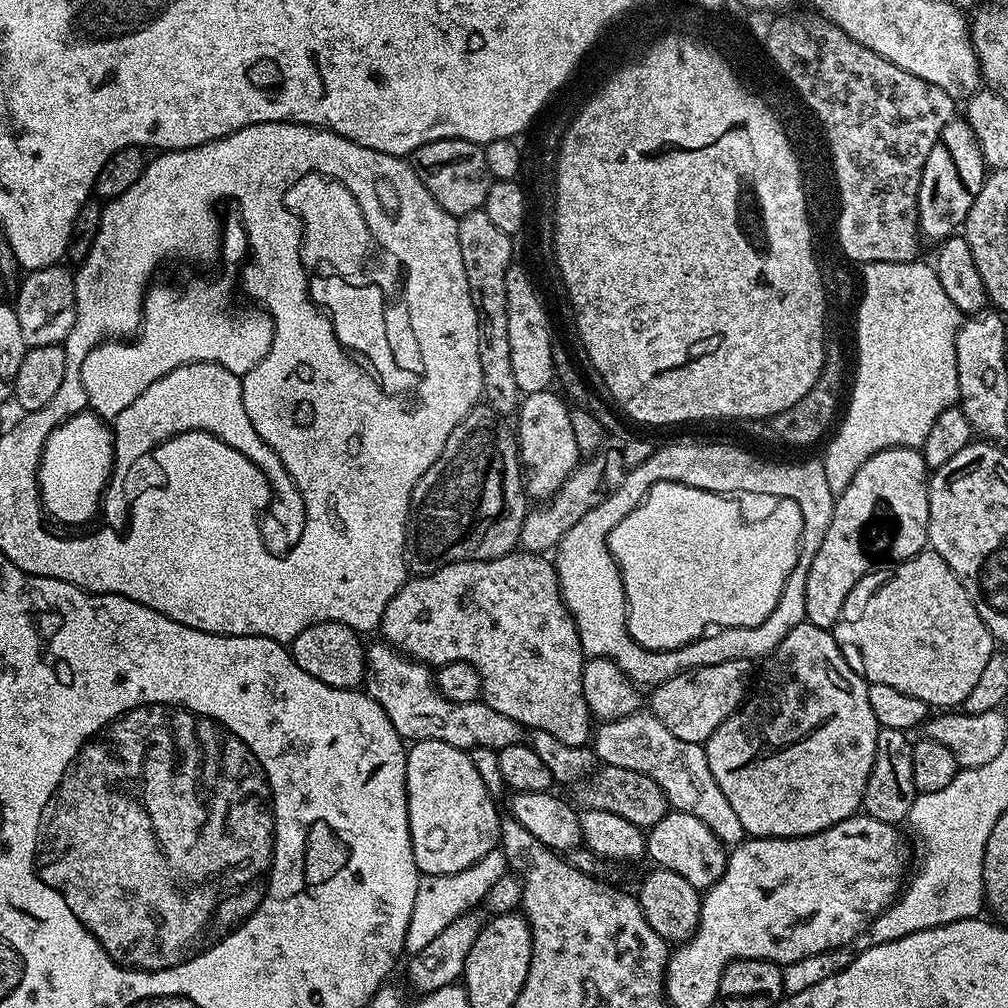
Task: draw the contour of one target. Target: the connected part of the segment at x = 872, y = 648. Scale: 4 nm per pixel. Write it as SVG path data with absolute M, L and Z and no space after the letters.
M931 550L919 552L909 560L899 561L889 576L880 580L878 590L874 591L862 605L854 610L856 614L845 610L837 622L834 635L846 662L859 676L869 684L884 683L902 690L902 694L911 694L913 698L922 698L932 710L952 710L963 705L966 694L974 690L986 662L990 662L994 651L994 641L986 622L978 614L966 586L958 582L954 570L946 566L940 555Z

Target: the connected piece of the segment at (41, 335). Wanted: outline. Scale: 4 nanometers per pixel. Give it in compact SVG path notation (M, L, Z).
M51 264L49 268L39 268L25 275L20 289L16 292L14 307L18 326L22 329L22 338L28 348L63 345L70 333L75 318L75 282L73 273L67 272L60 264Z

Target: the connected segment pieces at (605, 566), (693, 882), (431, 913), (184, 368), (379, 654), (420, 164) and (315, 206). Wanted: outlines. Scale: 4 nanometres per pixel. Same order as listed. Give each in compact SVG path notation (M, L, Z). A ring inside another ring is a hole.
M664 444L661 448L659 445L650 454L650 458L646 458L646 462L627 469L621 475L620 483L600 499L595 501L589 512L578 518L578 522L574 522L574 526L570 526L570 530L566 530L554 549L560 596L578 630L585 657L606 658L618 665L633 684L651 690L691 668L718 666L718 662L735 660L763 661L772 655L782 638L794 630L794 626L805 623L806 574L810 574L810 562L814 562L814 554L818 554L818 546L822 546L822 538L826 538L826 530L830 530L830 518L836 505L836 497L826 482L823 459L779 464L776 460L763 460L732 444ZM658 482L678 482L702 490L729 494L771 490L776 496L785 496L798 502L804 523L800 539L800 561L794 566L790 578L786 578L782 598L778 598L778 606L774 606L766 622L749 628L716 628L691 640L686 646L665 652L644 649L638 646L638 642L634 642L634 638L630 638L626 594L620 567L608 549L608 535L614 526L618 526L618 522L622 522L622 518L626 518L626 514L630 514L630 510L644 501L650 486Z
M675 810L668 811L657 825L647 829L646 856L653 860L651 863L655 867L674 870L674 874L686 878L686 882L698 890L713 888L718 878L722 878L728 861L726 845L716 837L714 830L710 830L710 826L706 826L706 822L694 818L694 814Z
M497 846L472 866L458 870L457 873L421 875L418 894L414 894L414 914L410 914L410 926L406 926L404 952L411 954L422 950L422 946L438 938L438 934L442 934L442 930L446 930L446 926L450 926L454 918L458 918L463 912L473 911L477 907L476 903L479 900L481 903L487 897L490 886L494 886L494 882L498 882L498 878L505 876L508 871L504 849Z
M183 364L170 374L158 378L158 382L150 382L122 414L114 421L114 443L116 459L112 469L112 478L104 489L102 501L102 520L107 527L120 530L128 523L130 515L130 495L126 492L126 472L134 458L141 458L147 452L159 448L171 436L183 432L209 432L214 434L226 446L234 446L240 454L246 454L262 474L268 476L268 484L272 487L273 512L285 541L289 545L300 540L306 526L306 506L300 493L292 481L292 475L286 470L274 450L262 442L258 430L254 430L250 422L250 414L246 414L244 405L244 386L241 377L235 376L220 364Z
M386 642L371 644L365 649L364 690L382 706L401 739L415 742L434 739L461 750L495 748L519 743L524 736L523 725L498 714L483 700L474 703L450 702L437 692L431 667L403 656Z
M468 140L430 142L412 152L410 163L418 178L422 178L422 186L430 190L442 210L459 218L483 209L493 179L486 170L486 158L481 145L472 144Z
M319 174L303 177L286 190L284 202L303 224L300 245L303 262L310 262L310 266L336 266L344 272L354 270L356 264L363 264L366 244L372 235L354 194L350 194L342 182Z

